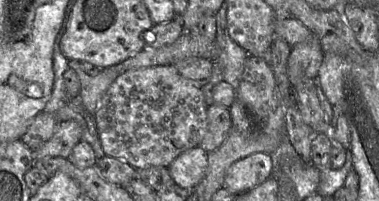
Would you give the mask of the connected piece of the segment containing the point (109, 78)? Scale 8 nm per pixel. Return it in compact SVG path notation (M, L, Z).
M69 60L68 66L74 69L80 78L80 100L84 108L93 116L101 102L102 96L113 81L119 76L114 68L102 68L96 75L89 76L81 69L81 62Z

